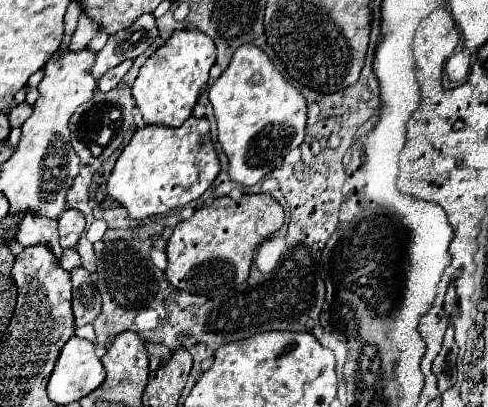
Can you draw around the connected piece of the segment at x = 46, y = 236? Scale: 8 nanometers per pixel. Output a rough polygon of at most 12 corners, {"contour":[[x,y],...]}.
{"contour":[[26,213],[16,231],[22,247],[48,243],[60,259],[58,219]]}

